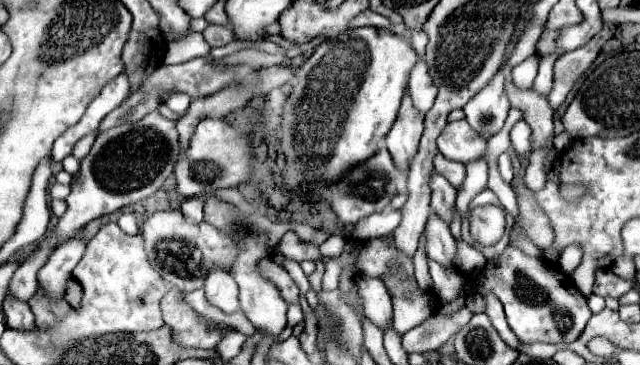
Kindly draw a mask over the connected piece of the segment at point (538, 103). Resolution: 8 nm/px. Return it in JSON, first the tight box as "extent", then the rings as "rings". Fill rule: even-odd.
{"extent":[503,66,553,148],"rings":[[[503,66],[505,74],[505,92],[509,96],[511,108],[523,112],[525,122],[531,126],[531,144],[541,148],[553,140],[553,108],[547,96],[535,92],[533,88],[519,88],[511,80],[511,66]]]}

